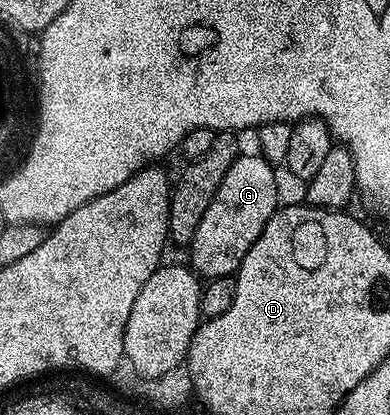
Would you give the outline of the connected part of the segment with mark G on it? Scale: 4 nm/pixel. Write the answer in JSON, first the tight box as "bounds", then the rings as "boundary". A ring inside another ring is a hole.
{"bounds":[188,155,280,278],"boundary":[[[239,155],[232,167],[228,167],[224,183],[220,183],[212,203],[208,203],[208,211],[204,211],[200,218],[196,235],[192,235],[188,246],[188,265],[199,278],[234,277],[242,266],[244,255],[248,255],[252,243],[260,239],[268,219],[272,219],[272,215],[280,208],[275,166],[267,163],[260,155],[253,156]]]}

